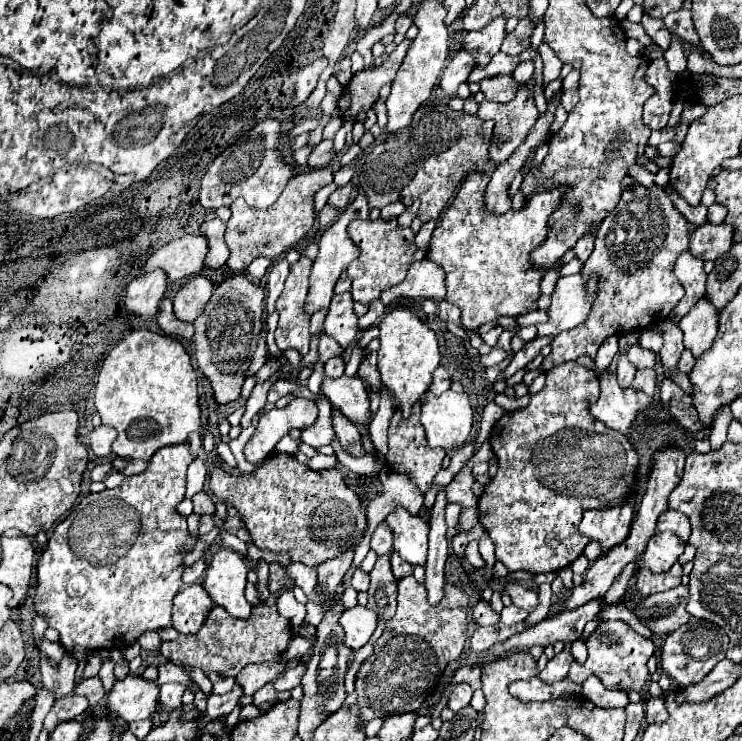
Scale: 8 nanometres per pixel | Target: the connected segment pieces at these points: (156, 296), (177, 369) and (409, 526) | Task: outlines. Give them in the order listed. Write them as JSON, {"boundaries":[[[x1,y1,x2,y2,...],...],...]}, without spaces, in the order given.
{"boundaries":[[[160,268,152,272,140,272,126,288,124,306,130,314,136,314,144,320,154,318,166,288,168,278,164,276,164,272,160,272]],[[132,330,124,340,120,340,110,350,98,374,94,404,102,418,102,424,112,426,118,432,118,438,112,444,116,456,150,460,156,450,180,444,188,438,190,432,202,430,202,420,200,420,202,412,198,406,198,378,190,364,188,352,176,338,156,334,150,330]],[[404,508,390,512,386,522,394,532,394,550,412,566,424,566,428,550,428,522,420,516,410,516]]]}

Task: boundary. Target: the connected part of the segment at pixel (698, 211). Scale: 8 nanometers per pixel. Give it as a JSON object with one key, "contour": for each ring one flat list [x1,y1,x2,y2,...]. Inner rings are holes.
{"contour":[[670,192,670,196,672,196,672,202,674,202,674,206,684,214,684,218,688,220,688,222,692,222,692,224,696,224,696,226,702,226,702,224,706,224,708,220,706,220,706,212,708,212,708,208,706,206,690,206,690,204,686,204,684,202,684,198,682,196,676,196,674,192]]}

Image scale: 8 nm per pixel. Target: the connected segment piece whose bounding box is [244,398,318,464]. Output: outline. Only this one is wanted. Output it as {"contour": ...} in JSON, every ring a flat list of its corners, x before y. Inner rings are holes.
{"contour":[[294,398,284,408,274,408,260,416,254,436,248,440,244,448,244,456,248,462,262,462,264,456,274,452,274,446,284,438,290,430,306,430,318,418,318,406,308,398]]}

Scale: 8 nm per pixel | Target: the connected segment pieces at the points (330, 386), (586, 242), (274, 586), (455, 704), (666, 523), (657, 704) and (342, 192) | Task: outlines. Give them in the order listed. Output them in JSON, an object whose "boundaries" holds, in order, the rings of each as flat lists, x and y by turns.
{"boundaries":[[[326,376,322,382,322,392,352,422,356,424,370,422,368,392,366,388,362,388,362,380,358,376,340,376,340,378]],[[588,234,586,238,582,238,582,240,578,240,578,244,574,246,574,256,580,260,580,262,586,262,588,260,588,256,590,256,590,252,592,252,592,248,594,248,594,234]],[[272,562,269,569,270,592,276,592,276,590,280,590,283,587,290,588,294,586,294,581,288,578,288,575,286,574,286,571,284,571,284,568,280,566,280,564]],[[456,684,456,688,450,694,448,708,454,710,454,712,466,708,470,704,470,700,472,700,472,694,474,694,474,690,470,688,470,684]],[[664,512,664,516,660,516,658,524,656,524,656,532,676,532,676,536,680,536,680,540,688,540,690,536,690,524,688,524,688,518,680,512]],[[648,698,646,700,646,722,664,722,668,718,664,698]],[[346,184,346,186,342,186,342,188,336,188,336,190,330,194,328,202,330,202,332,206,336,206,338,210,342,210,342,208,348,204,350,192,352,192,352,184]]]}

